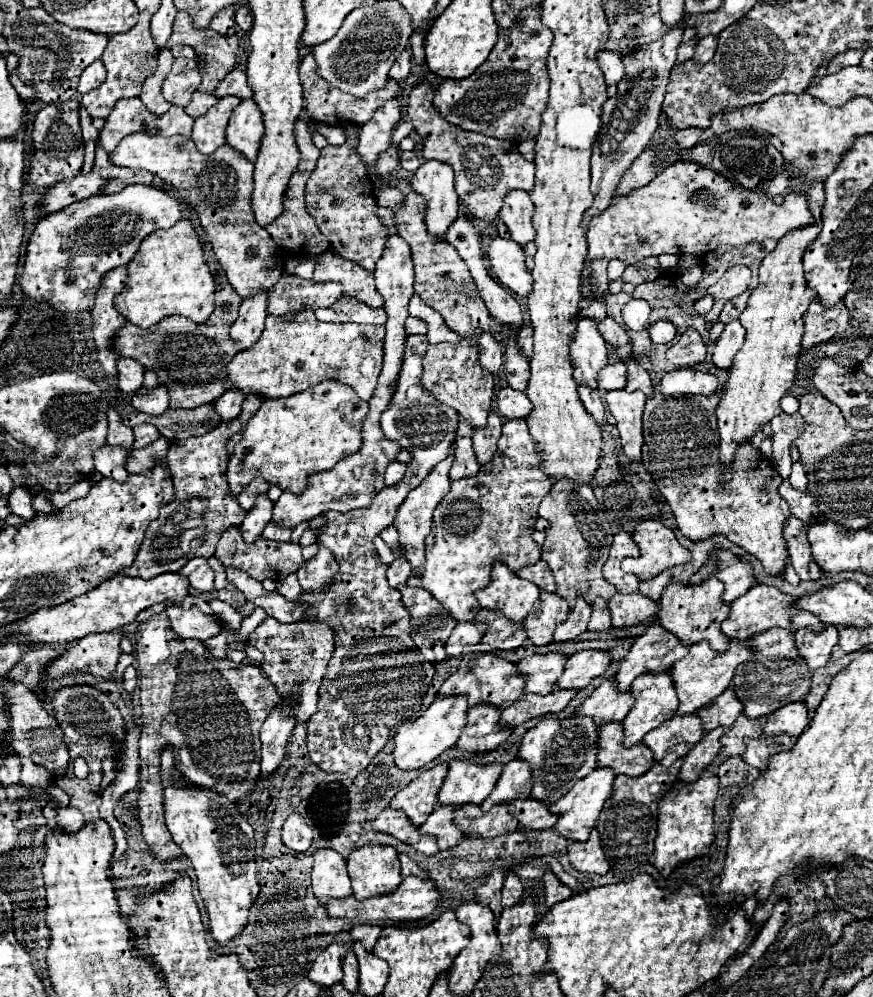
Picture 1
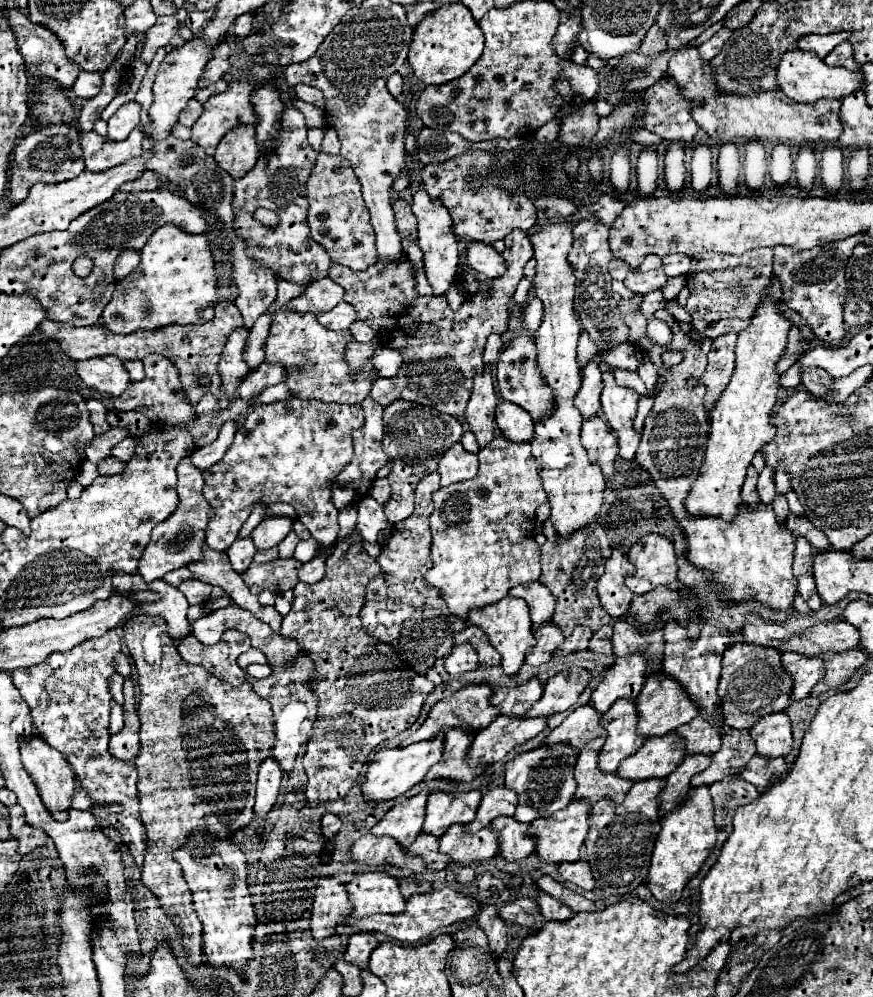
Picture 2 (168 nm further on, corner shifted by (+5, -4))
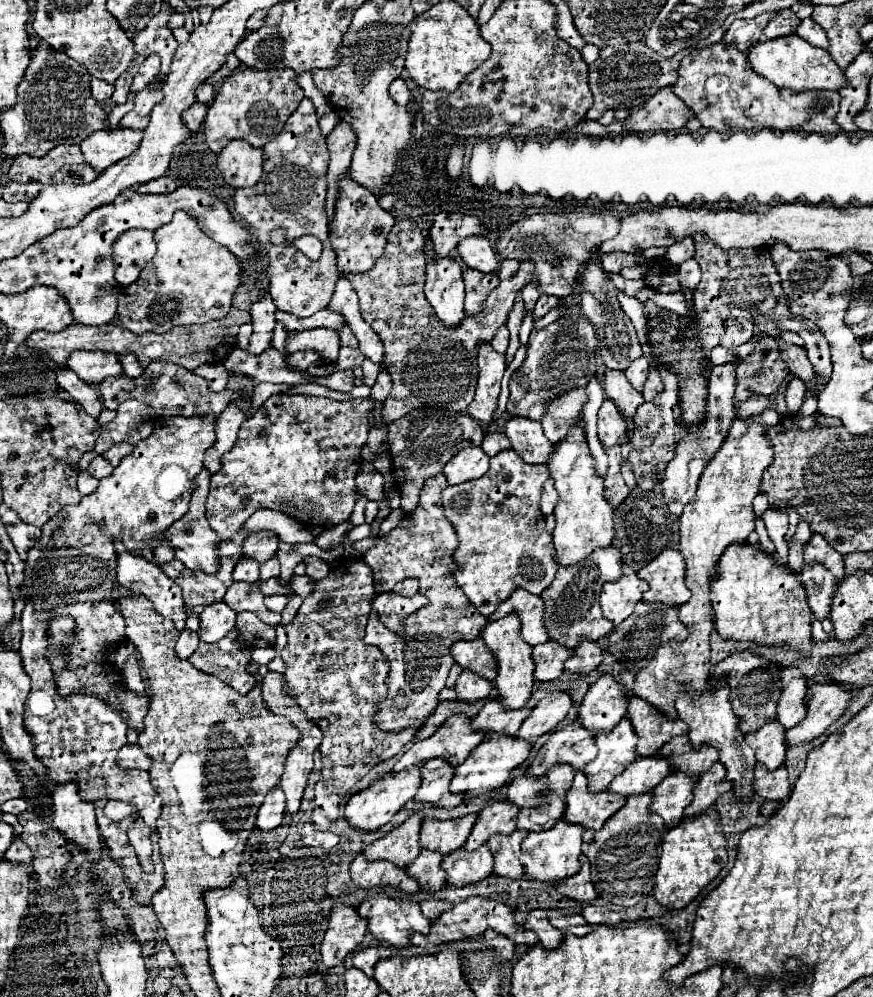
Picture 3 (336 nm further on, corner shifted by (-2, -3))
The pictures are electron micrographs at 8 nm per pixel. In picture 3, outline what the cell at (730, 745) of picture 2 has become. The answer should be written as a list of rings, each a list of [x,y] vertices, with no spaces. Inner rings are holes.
[[[717,761],[707,773],[703,773],[699,777],[699,783],[695,785],[693,791],[693,803],[687,807],[687,811],[683,813],[683,819],[691,819],[691,817],[699,817],[701,813],[705,813],[709,807],[713,807],[713,803],[731,789],[731,783],[723,781],[725,779],[725,769],[723,765]]]

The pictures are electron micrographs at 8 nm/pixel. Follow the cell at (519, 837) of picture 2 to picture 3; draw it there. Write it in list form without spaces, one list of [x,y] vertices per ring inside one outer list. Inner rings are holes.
[[[513,831],[511,835],[493,835],[487,841],[491,855],[495,859],[493,875],[509,877],[509,879],[523,877],[523,865],[519,861],[519,855],[521,855],[519,847],[525,837],[527,837],[527,831]]]

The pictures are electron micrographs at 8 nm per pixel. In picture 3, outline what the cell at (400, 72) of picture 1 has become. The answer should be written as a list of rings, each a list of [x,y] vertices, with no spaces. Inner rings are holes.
[[[395,79],[389,87],[389,95],[395,103],[401,103],[401,107],[405,107],[409,103],[409,89],[405,85],[403,79]]]

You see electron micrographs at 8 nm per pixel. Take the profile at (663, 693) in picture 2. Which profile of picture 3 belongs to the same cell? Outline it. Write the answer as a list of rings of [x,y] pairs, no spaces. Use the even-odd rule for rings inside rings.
[[[631,697],[625,717],[631,719],[631,725],[635,727],[639,739],[635,747],[637,757],[651,757],[673,737],[689,733],[687,725],[681,719],[669,721],[661,711],[651,707],[645,699]]]

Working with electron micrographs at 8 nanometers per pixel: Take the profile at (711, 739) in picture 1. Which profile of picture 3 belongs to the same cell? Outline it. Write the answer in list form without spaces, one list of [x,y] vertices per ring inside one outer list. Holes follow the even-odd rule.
[[[683,773],[667,775],[651,791],[653,801],[649,805],[649,811],[657,813],[665,821],[667,829],[679,825],[685,807],[691,803],[691,795],[693,795],[695,783],[697,783],[695,777],[687,777]]]

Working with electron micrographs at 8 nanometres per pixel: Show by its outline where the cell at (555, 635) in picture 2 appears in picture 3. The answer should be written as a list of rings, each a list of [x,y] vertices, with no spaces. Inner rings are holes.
[[[547,641],[533,647],[535,661],[534,677],[537,681],[553,681],[563,673],[563,663],[573,655],[571,649],[561,647],[559,643]]]

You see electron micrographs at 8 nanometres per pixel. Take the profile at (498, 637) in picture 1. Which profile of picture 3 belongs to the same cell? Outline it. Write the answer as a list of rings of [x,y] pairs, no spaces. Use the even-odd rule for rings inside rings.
[[[483,639],[475,641],[455,641],[451,645],[451,655],[457,665],[463,669],[475,671],[475,675],[483,675],[483,679],[491,681],[497,675],[497,665],[493,653],[485,647]]]

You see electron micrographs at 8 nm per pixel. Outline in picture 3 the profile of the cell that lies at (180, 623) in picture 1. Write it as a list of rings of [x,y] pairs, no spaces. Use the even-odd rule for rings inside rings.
[[[119,539],[115,541],[115,551],[117,551],[117,581],[121,587],[129,589],[129,591],[139,591],[143,593],[153,605],[155,605],[155,611],[163,617],[169,617],[175,627],[179,631],[185,629],[185,607],[183,607],[183,599],[181,599],[181,591],[179,591],[179,585],[169,579],[161,567],[157,567],[155,563],[143,559],[143,557],[135,557],[131,551],[127,551],[127,547],[123,547],[123,543],[119,543]]]

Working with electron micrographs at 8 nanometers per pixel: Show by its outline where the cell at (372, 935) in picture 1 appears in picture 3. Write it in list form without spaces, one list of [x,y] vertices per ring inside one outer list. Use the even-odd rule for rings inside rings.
[[[367,947],[367,949],[361,949],[353,955],[353,965],[357,969],[361,969],[367,977],[373,977],[375,963],[381,959],[395,957],[395,955],[401,955],[401,951],[393,949],[393,947]]]

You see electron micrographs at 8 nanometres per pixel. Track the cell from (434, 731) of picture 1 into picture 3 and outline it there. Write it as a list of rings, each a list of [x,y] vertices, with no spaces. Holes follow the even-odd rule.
[[[421,765],[411,767],[411,769],[407,769],[407,771],[401,771],[401,773],[397,773],[397,775],[389,773],[389,775],[385,775],[381,781],[377,781],[375,785],[371,785],[371,787],[355,793],[353,797],[349,797],[349,801],[347,801],[347,805],[345,805],[345,815],[343,815],[343,817],[347,819],[347,823],[349,823],[353,829],[361,831],[361,833],[377,831],[377,829],[383,827],[385,823],[389,823],[391,817],[393,817],[409,799],[415,797],[417,789],[419,789],[419,783],[421,783],[421,779],[419,779],[419,769],[421,769]]]

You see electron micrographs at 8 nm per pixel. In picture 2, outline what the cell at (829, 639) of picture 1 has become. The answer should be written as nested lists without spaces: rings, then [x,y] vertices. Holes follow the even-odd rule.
[[[784,652],[782,664],[788,672],[794,676],[794,690],[792,700],[800,700],[812,692],[816,682],[822,676],[824,660],[822,656],[814,656],[812,660],[806,660],[806,656],[798,656],[798,652]]]

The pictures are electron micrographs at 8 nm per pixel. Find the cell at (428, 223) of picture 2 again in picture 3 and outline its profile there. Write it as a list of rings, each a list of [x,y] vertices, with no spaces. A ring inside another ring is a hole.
[[[429,237],[425,241],[425,257],[427,257],[427,281],[425,281],[425,297],[435,309],[435,315],[441,319],[441,323],[447,323],[447,327],[457,327],[459,321],[463,321],[463,299],[465,299],[465,287],[461,279],[461,267],[445,257],[435,259],[435,251],[429,243]]]

